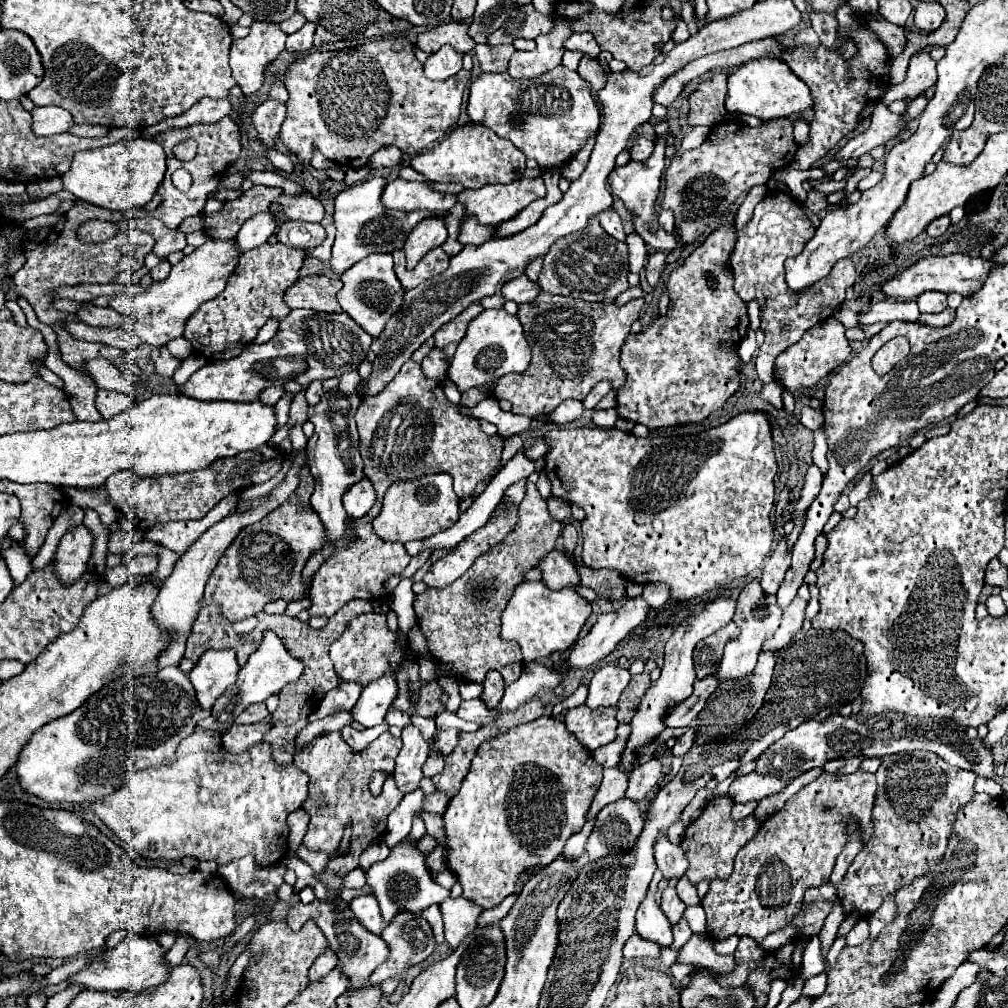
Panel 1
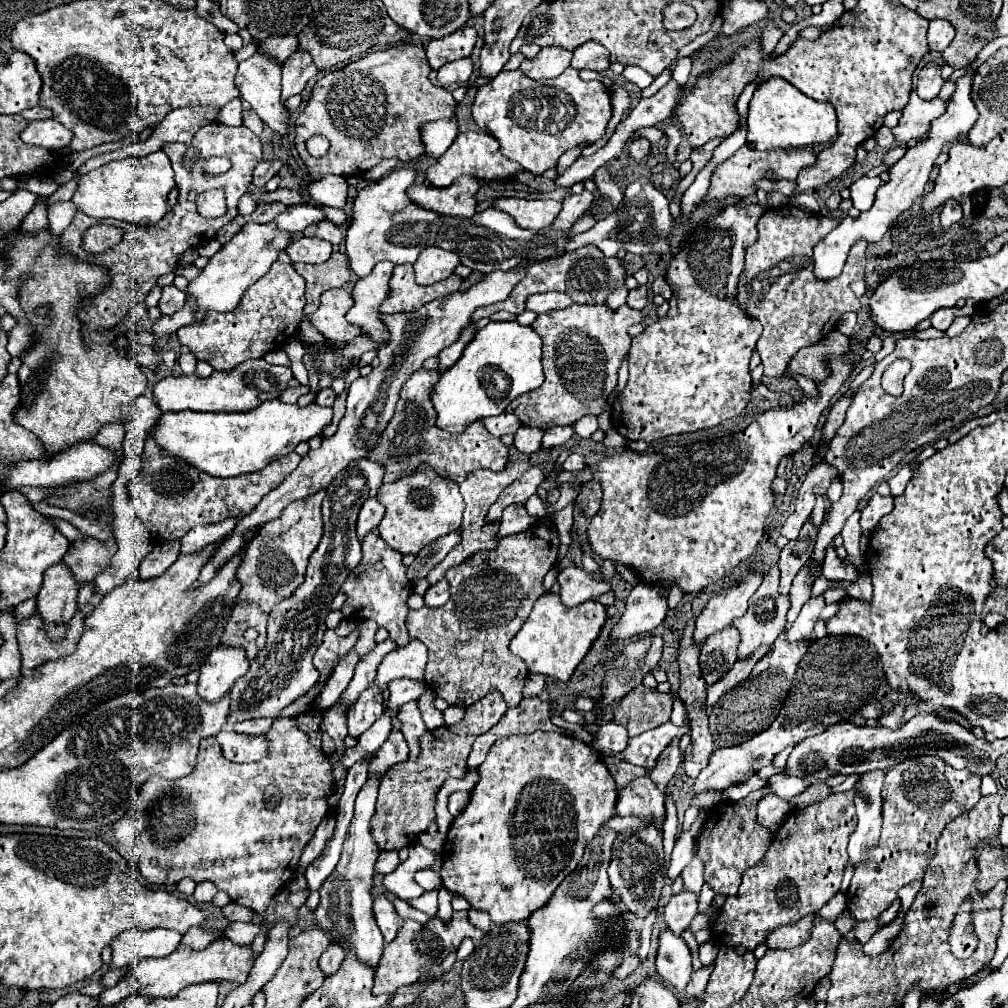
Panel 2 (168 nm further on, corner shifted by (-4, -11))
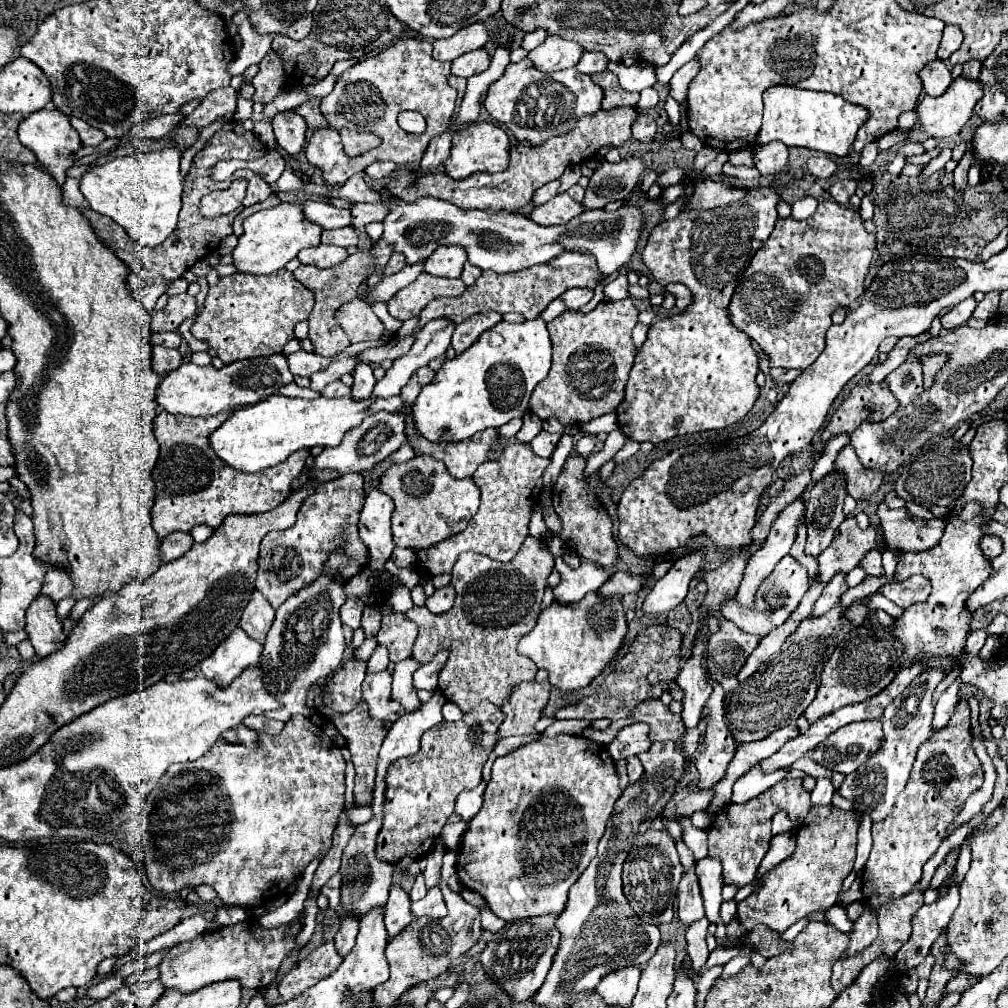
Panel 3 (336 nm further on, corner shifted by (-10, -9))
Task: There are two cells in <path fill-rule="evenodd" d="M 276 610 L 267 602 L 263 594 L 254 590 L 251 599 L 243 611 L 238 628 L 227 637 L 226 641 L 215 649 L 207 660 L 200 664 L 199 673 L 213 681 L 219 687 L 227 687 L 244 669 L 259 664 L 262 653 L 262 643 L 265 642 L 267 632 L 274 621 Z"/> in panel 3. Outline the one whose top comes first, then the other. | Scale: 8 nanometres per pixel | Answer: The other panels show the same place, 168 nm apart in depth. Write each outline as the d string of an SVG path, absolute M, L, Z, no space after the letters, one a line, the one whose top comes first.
M254 590L250 601L245 606L238 628L243 629L251 639L264 643L275 614L276 610L267 602L267 598Z
M235 628L226 641L222 641L222 644L215 649L214 653L207 657L207 660L202 661L199 673L210 679L210 681L213 681L215 685L227 687L244 669L259 664L261 653L262 643L251 639L243 629Z

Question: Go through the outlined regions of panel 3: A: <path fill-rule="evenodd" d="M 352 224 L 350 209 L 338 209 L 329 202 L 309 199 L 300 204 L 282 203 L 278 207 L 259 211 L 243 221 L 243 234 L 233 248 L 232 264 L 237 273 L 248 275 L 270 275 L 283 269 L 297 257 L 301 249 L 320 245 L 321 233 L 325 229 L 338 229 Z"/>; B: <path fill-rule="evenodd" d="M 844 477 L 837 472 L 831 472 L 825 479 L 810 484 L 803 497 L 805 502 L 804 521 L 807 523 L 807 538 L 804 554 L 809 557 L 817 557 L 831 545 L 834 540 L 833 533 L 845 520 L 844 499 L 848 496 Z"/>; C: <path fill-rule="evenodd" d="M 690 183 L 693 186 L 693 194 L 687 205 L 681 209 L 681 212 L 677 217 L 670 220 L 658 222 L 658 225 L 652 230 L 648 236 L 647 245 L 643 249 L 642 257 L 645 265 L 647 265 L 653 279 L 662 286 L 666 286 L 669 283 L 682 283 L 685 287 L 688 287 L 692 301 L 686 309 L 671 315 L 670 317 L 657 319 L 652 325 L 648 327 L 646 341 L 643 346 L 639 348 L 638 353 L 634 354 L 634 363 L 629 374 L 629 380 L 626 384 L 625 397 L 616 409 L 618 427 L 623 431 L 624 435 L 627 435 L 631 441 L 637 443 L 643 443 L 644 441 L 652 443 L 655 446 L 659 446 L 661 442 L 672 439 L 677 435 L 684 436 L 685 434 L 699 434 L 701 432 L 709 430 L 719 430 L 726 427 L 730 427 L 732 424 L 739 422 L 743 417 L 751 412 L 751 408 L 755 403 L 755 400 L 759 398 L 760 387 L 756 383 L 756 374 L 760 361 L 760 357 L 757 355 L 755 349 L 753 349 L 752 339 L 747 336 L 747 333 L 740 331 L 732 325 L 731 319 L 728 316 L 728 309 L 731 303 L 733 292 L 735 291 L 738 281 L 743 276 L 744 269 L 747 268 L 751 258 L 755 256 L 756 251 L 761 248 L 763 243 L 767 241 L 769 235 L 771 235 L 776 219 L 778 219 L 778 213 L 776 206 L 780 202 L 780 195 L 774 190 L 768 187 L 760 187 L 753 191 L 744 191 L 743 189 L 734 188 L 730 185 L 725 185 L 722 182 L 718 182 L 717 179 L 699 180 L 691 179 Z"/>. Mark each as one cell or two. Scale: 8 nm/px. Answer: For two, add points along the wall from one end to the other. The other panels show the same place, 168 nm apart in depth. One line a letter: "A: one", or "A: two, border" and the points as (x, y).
A: two, border (300, 203), (302, 215), (323, 229)
B: one
C: one

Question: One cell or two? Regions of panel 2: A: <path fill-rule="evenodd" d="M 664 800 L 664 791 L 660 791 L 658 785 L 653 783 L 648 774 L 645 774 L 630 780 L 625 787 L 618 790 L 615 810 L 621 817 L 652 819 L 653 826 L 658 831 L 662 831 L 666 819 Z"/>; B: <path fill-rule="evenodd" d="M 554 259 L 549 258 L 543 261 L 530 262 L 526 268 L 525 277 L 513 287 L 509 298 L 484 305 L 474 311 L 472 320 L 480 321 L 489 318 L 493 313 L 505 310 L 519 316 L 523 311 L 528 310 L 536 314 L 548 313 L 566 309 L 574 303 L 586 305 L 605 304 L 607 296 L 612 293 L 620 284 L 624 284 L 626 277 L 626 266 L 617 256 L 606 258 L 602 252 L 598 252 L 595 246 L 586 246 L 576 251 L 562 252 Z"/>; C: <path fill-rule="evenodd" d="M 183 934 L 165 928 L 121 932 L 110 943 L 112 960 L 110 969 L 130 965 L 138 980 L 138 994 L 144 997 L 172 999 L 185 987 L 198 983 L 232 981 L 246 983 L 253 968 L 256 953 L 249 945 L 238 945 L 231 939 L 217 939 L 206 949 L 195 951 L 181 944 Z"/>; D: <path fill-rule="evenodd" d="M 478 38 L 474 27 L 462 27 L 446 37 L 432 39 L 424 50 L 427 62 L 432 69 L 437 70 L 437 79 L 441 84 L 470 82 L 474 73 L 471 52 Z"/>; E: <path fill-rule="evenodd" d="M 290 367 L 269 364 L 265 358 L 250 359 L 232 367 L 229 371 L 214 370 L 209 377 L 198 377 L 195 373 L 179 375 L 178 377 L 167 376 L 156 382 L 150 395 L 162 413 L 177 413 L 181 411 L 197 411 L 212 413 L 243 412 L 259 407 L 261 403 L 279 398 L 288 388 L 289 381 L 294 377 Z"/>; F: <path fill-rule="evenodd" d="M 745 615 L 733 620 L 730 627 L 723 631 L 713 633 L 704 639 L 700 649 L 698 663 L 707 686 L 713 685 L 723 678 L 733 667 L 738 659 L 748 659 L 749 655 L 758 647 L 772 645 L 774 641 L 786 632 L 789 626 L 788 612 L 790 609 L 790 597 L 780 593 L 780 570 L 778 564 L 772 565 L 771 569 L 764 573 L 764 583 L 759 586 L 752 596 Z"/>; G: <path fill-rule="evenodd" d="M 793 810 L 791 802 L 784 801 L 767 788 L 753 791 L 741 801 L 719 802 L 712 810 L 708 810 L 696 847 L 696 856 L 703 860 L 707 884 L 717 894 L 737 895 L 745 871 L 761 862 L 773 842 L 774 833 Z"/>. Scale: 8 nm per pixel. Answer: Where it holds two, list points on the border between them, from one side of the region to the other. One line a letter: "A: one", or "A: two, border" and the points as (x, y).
A: one
B: two, border (573, 301), (564, 292), (560, 291), (536, 292), (526, 300), (526, 309)
C: two, border (180, 943), (166, 956), (143, 958), (132, 966)
D: two, border (469, 57), (465, 56), (450, 60), (437, 70)
E: one
F: two, border (731, 626), (739, 634), (736, 652), (740, 658)
G: two, border (770, 793), (757, 804), (756, 819), (773, 834)

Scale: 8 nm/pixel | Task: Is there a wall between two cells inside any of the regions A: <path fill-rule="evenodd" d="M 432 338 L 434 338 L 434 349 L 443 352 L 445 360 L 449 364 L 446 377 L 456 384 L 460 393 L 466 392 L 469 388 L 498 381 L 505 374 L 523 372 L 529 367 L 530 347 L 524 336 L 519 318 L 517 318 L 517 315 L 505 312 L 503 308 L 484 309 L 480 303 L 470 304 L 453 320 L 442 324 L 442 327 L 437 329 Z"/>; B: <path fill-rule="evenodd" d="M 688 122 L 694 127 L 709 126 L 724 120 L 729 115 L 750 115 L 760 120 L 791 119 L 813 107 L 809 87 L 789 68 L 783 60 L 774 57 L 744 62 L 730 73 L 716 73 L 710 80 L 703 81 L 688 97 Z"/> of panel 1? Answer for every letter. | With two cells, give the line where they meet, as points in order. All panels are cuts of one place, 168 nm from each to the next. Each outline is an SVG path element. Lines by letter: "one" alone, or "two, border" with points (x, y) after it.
A: two, border (484, 309), (467, 325), (464, 336), (456, 345), (449, 363)
B: two, border (728, 73), (726, 78), (727, 88), (723, 99), (724, 108), (728, 112)

